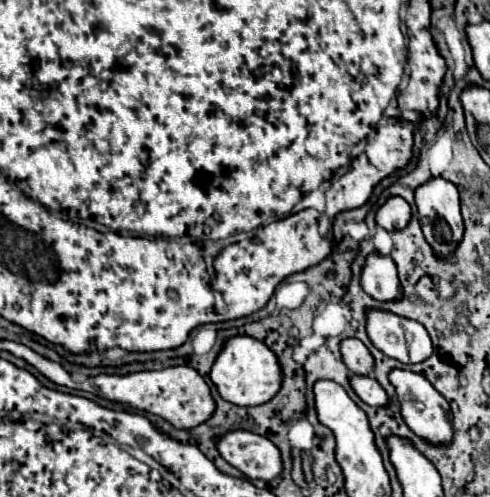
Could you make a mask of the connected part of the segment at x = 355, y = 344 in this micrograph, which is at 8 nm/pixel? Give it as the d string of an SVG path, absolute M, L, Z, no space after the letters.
M343 339L341 355L351 373L369 375L373 371L373 355L359 339Z

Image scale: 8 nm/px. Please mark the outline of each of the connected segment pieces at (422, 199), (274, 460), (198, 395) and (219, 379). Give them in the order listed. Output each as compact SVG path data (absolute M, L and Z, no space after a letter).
M433 177L431 181L427 181L425 185L421 185L415 191L415 203L419 209L419 223L423 229L423 235L427 239L427 243L431 245L433 253L437 253L437 257L445 257L449 253L453 253L453 249L457 249L457 245L461 243L463 237L463 215L459 209L459 191L451 181L445 181L443 177Z
M229 431L217 441L217 449L227 463L249 479L271 481L283 471L281 451L267 437L251 431Z
M169 367L161 371L141 371L131 375L97 375L95 389L89 389L93 395L99 395L107 401L125 403L133 409L147 411L153 415L163 417L169 421L175 429L193 429L201 423L205 423L213 415L213 395L209 385L203 381L203 377L187 367Z
M237 335L229 339L223 351L219 353L211 369L211 381L215 383L219 395L225 401L251 407L251 405L263 405L279 393L283 373L281 373L281 363L277 361L277 355L265 343L247 335Z

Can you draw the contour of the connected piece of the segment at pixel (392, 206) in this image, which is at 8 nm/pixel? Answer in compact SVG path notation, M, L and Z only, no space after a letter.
M391 197L379 211L377 211L377 225L387 231L405 229L411 219L411 207L401 197Z

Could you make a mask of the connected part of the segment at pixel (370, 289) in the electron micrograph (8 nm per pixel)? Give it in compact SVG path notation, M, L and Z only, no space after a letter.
M379 253L367 255L361 273L361 287L377 301L401 301L401 283L395 261Z

